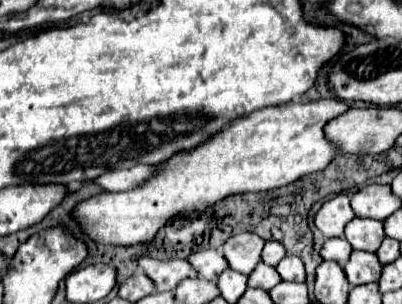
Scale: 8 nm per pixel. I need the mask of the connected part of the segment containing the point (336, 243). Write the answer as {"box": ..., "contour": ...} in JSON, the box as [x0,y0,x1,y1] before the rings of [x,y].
{"box":[320,237,352,265],"contour":[[[334,237],[334,239],[326,239],[324,247],[320,249],[320,257],[324,261],[336,261],[340,265],[344,265],[348,261],[352,253],[352,247],[350,243],[346,243],[346,239],[340,239],[340,237]]]}

